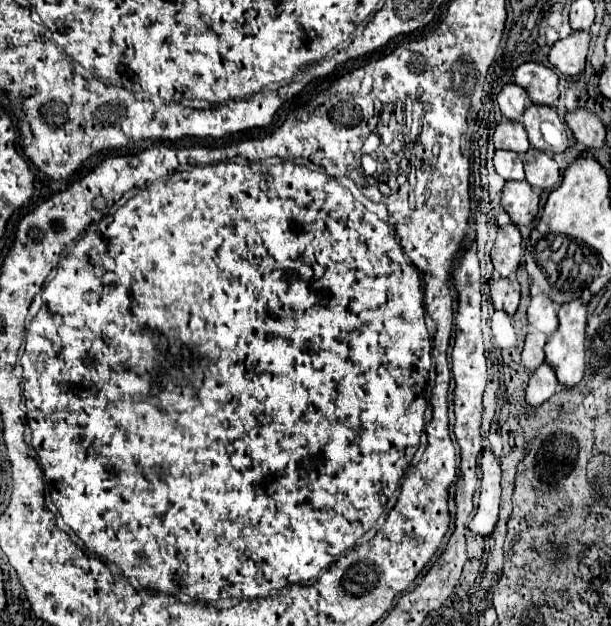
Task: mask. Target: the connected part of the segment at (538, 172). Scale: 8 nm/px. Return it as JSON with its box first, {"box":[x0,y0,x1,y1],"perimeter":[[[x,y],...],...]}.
{"box":[521,149,561,191],"perimeter":[[[529,149],[521,155],[521,159],[525,163],[527,181],[529,181],[529,185],[533,185],[535,191],[557,187],[561,173],[559,173],[559,165],[553,161],[553,157],[549,157],[543,151]]]}

